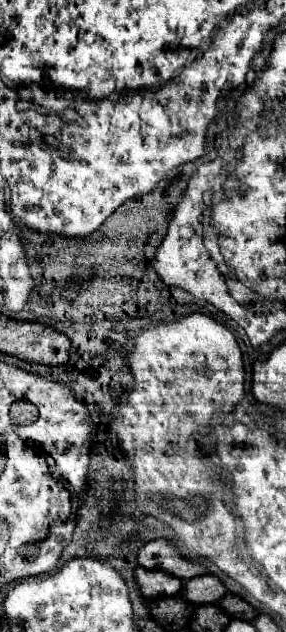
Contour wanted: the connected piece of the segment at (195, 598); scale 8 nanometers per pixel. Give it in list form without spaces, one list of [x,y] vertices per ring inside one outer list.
[[[213,574],[195,576],[183,584],[183,594],[193,604],[215,604],[225,596],[225,592],[225,584]]]

